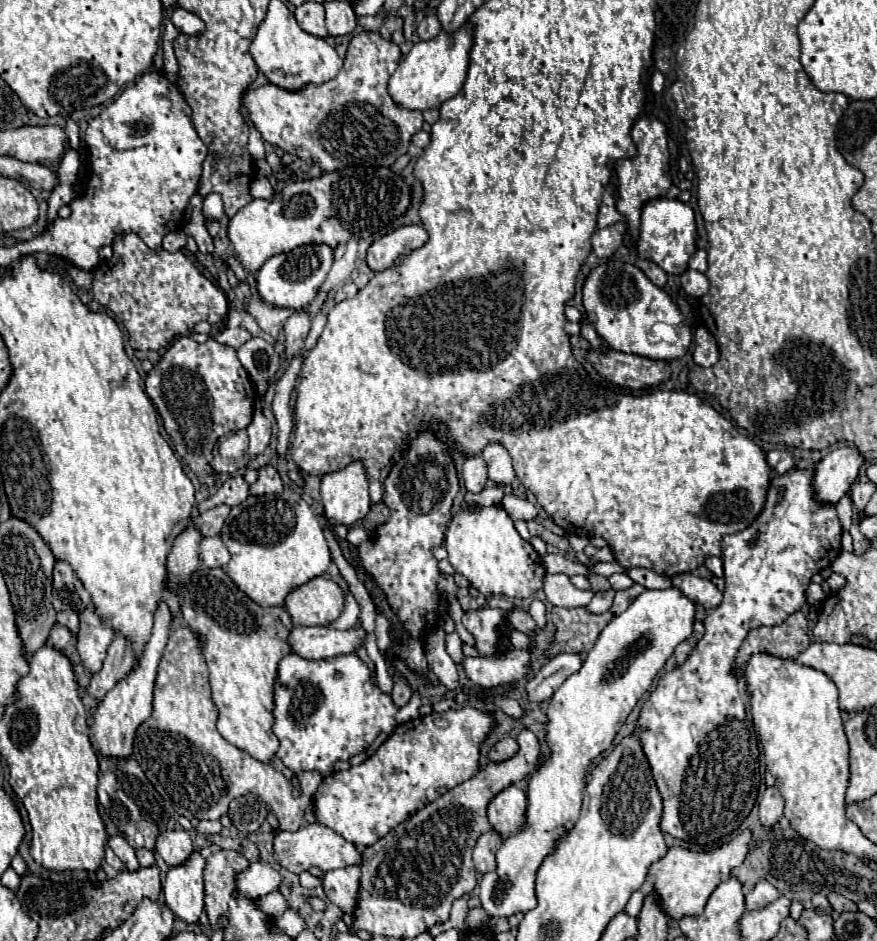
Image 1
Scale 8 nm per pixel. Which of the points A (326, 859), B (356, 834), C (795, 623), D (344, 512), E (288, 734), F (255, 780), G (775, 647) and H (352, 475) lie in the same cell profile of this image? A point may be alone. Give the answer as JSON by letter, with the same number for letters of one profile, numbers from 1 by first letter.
{"A":1,"B":2,"C":3,"D":4,"E":5,"F":6,"G":3,"H":4}

